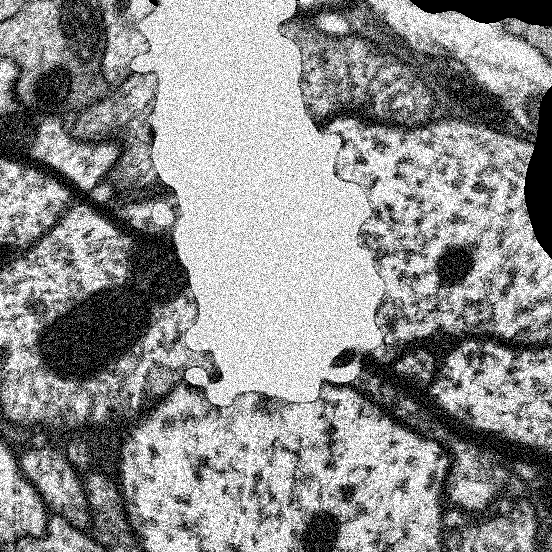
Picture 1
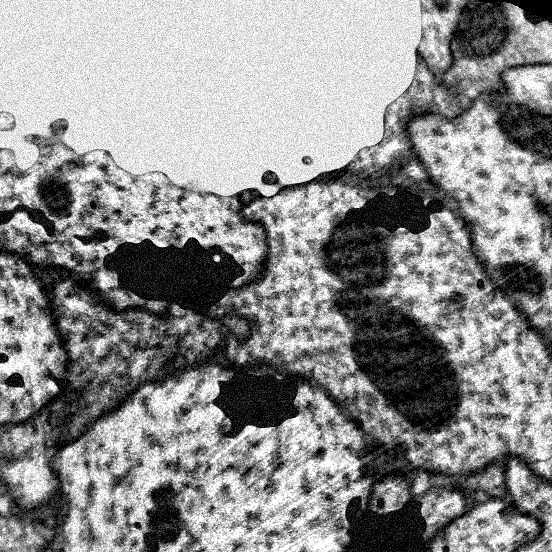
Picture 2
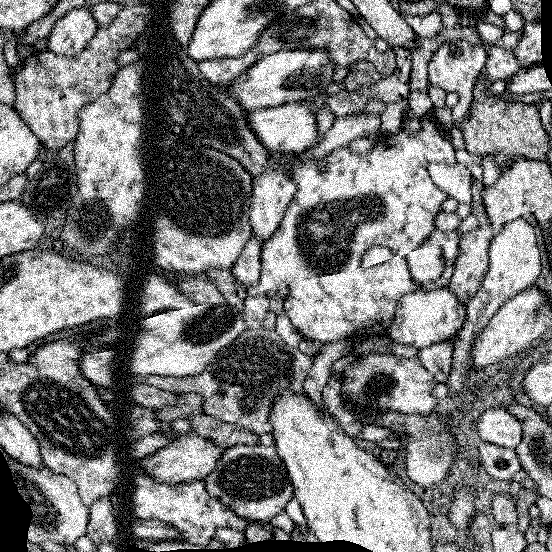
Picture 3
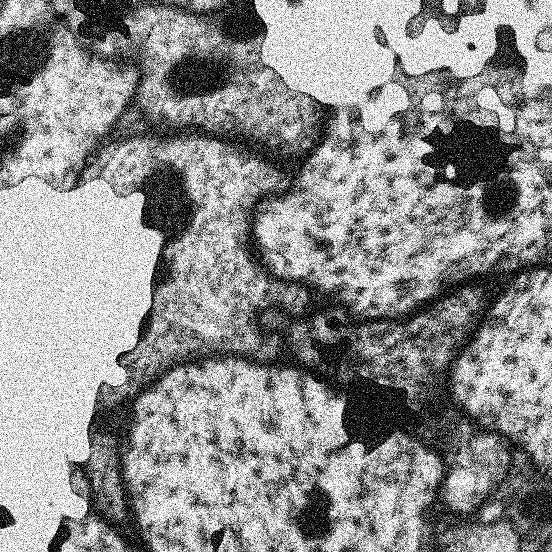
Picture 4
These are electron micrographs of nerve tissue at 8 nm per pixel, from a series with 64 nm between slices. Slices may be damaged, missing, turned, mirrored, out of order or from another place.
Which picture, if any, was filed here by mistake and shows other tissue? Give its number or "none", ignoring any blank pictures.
3

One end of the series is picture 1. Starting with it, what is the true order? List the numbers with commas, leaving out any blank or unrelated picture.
1, 2, 4

